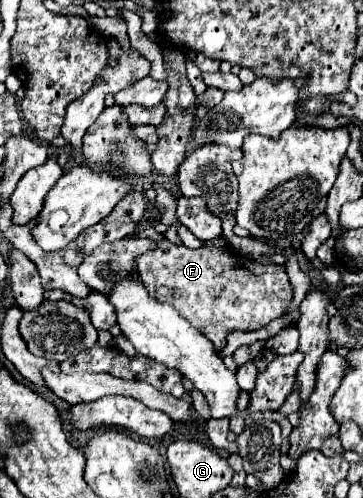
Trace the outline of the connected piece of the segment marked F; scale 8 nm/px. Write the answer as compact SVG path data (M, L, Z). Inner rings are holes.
M224 235L216 237L216 241L204 241L198 249L188 249L184 243L174 245L166 237L160 237L154 241L154 249L136 259L136 269L148 291L156 299L174 305L190 325L194 325L206 339L214 343L216 351L222 351L226 347L226 337L230 331L258 331L272 319L282 317L294 297L290 279L282 265L258 263L240 253L234 253Z

